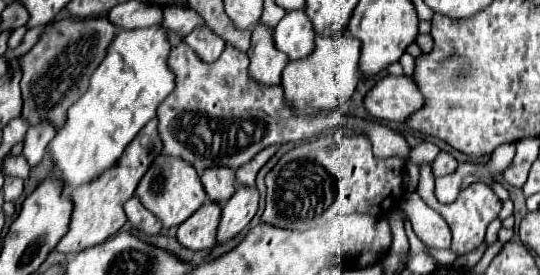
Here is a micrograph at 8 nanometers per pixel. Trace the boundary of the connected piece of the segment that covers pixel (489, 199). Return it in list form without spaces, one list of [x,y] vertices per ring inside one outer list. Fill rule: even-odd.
[[[426,162],[420,166],[420,176],[422,176],[422,188],[418,188],[418,194],[422,196],[422,200],[434,208],[438,214],[444,216],[444,220],[450,224],[452,228],[452,246],[450,250],[456,254],[456,256],[464,256],[468,252],[474,252],[482,242],[484,242],[484,234],[486,234],[486,228],[492,220],[498,218],[498,212],[502,208],[502,200],[494,194],[494,190],[484,184],[484,182],[474,182],[470,186],[466,186],[458,198],[452,202],[452,204],[442,204],[436,194],[434,194],[434,186],[436,186],[436,176],[432,172],[432,162]]]

